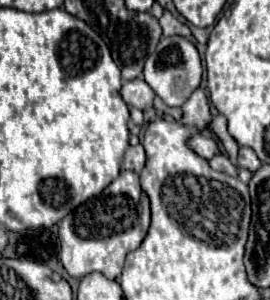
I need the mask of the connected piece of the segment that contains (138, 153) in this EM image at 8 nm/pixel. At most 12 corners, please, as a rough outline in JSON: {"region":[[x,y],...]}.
{"region":[[128,147],[124,169],[136,173],[144,167],[144,147]]}

